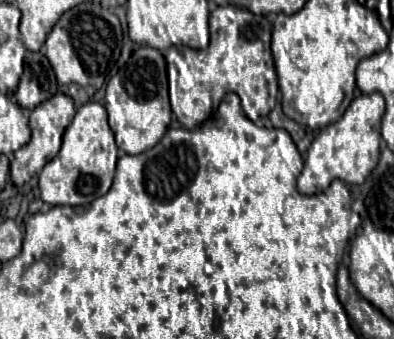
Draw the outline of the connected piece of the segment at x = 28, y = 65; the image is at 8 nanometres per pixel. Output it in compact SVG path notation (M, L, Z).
M26 52L24 74L20 78L16 100L24 110L32 110L40 102L52 98L58 90L54 70L42 52Z

